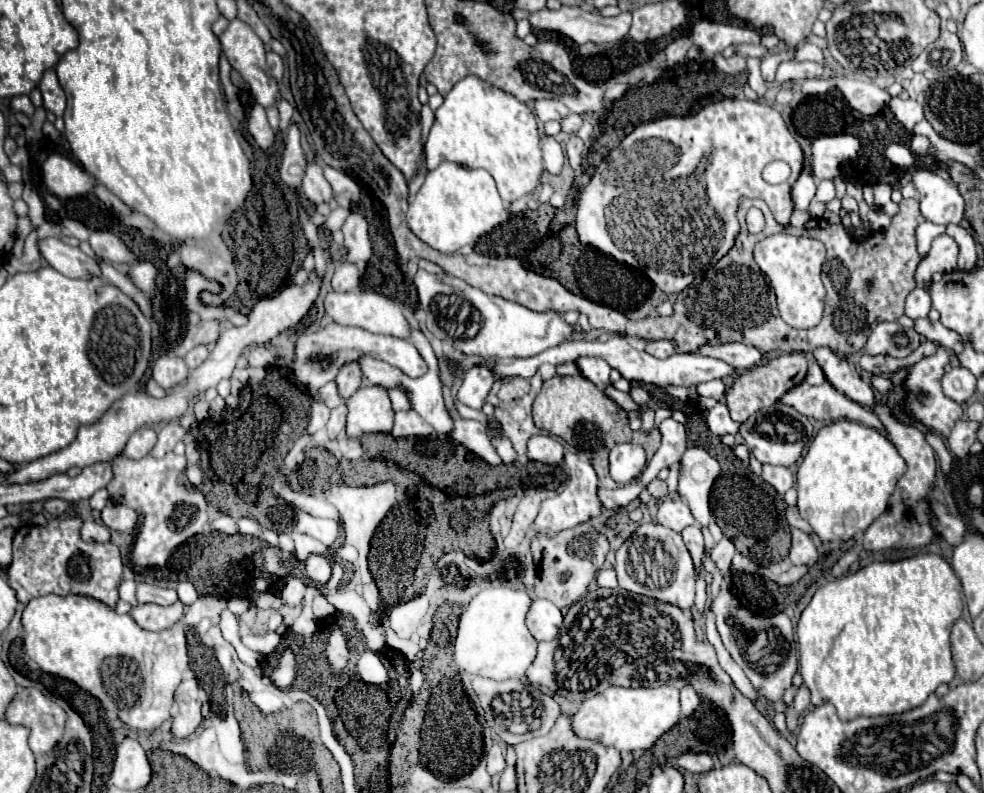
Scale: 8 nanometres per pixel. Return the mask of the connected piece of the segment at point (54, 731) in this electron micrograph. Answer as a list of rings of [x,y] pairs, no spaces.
[[[22,689],[6,711],[6,721],[30,729],[30,749],[34,755],[52,751],[64,733],[66,713],[38,689]]]

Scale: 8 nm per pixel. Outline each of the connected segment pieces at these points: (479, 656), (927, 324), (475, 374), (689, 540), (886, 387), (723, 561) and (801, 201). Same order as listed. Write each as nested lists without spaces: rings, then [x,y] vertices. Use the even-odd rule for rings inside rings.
[[[488,587],[478,593],[460,615],[458,637],[454,643],[454,661],[458,669],[494,681],[524,679],[526,669],[536,657],[538,645],[524,623],[530,605],[532,601],[526,593],[508,587]]]
[[[928,317],[926,319],[916,319],[914,321],[914,331],[920,333],[922,337],[926,337],[928,341],[934,341],[942,347],[948,347],[952,349],[956,355],[962,351],[962,343],[960,343],[960,337],[956,333],[952,333],[950,329],[946,329],[940,321],[930,321]]]
[[[472,367],[470,371],[466,371],[464,381],[462,381],[456,397],[458,397],[460,403],[480,411],[490,387],[492,387],[492,383],[494,383],[494,375],[488,369]]]
[[[692,525],[692,527],[682,531],[682,539],[684,539],[684,543],[686,543],[686,547],[688,547],[690,555],[692,555],[692,561],[694,561],[696,573],[698,573],[700,567],[702,567],[702,555],[704,555],[704,537],[702,537],[702,531],[696,525]]]
[[[874,375],[874,377],[872,377],[872,387],[874,387],[876,391],[880,391],[880,393],[890,393],[890,391],[894,391],[894,383],[892,383],[888,377],[884,377],[884,375]]]
[[[726,537],[714,547],[714,551],[712,551],[712,559],[716,561],[716,565],[718,565],[718,569],[720,569],[722,573],[726,573],[726,571],[730,569],[730,563],[732,563],[734,553],[736,553],[736,549],[734,549],[732,541],[726,539]]]
[[[804,155],[804,165],[802,165],[802,173],[798,177],[798,181],[794,183],[792,187],[792,201],[794,201],[794,207],[796,209],[808,209],[814,193],[816,193],[816,179],[814,175],[808,173],[808,167],[810,167],[810,159]]]

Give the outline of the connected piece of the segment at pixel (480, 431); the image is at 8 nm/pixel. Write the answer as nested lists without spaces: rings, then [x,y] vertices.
[[[454,419],[454,431],[450,433],[454,441],[464,445],[474,457],[486,461],[488,465],[500,465],[502,459],[492,445],[484,425],[480,421],[470,421],[470,419]]]

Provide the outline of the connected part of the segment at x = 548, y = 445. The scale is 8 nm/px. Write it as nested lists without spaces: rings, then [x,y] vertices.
[[[536,435],[528,441],[528,457],[546,465],[562,465],[564,447],[550,435]]]

